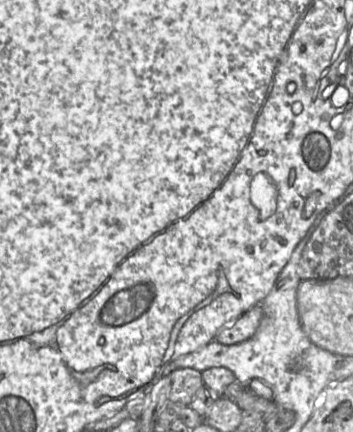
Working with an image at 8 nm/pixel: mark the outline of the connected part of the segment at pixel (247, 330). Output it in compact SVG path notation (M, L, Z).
M261 305L254 306L233 323L222 328L213 341L224 345L234 345L246 341L255 334L262 318Z

